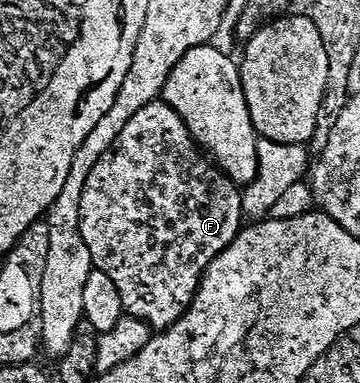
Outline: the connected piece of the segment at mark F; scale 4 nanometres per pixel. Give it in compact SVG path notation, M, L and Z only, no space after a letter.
M162 100L152 101L132 115L112 149L99 157L89 171L90 175L84 184L84 192L80 200L80 232L84 236L84 244L88 244L88 252L92 252L94 268L104 272L104 276L111 278L112 284L116 284L116 292L120 292L123 311L129 317L139 318L147 326L161 332L182 318L198 291L198 283L202 281L206 269L238 239L238 232L244 226L244 221L242 222L244 198L240 193L239 183L233 182L230 177L223 174L221 169L203 153L190 135L190 130L184 124L182 117Z

